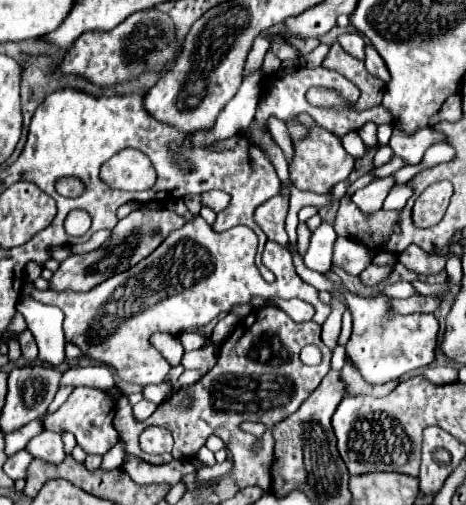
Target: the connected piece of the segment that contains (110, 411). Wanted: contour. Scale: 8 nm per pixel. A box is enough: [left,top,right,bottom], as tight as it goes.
[41,387,117,455]

